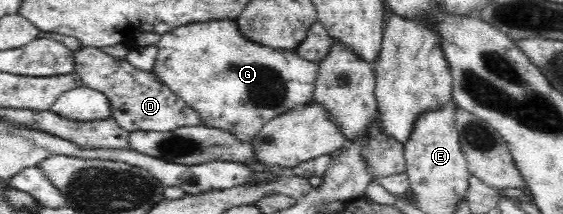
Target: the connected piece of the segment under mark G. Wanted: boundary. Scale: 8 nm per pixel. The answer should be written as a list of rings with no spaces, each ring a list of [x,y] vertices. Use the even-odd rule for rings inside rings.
[[[226,18],[223,20],[210,20],[181,25],[180,27],[163,33],[157,41],[157,46],[158,53],[156,63],[153,65],[153,72],[174,93],[176,93],[177,96],[180,96],[180,98],[182,98],[188,106],[192,107],[192,109],[196,110],[196,112],[200,114],[200,118],[202,118],[203,123],[206,126],[230,131],[230,133],[241,141],[251,141],[256,135],[258,135],[258,133],[260,133],[266,123],[272,121],[273,117],[276,117],[289,109],[302,107],[302,105],[310,103],[313,100],[315,81],[319,70],[318,64],[300,57],[294,50],[276,49],[248,40],[248,38],[244,37],[244,34],[240,32],[240,28],[238,28],[236,20]]]

